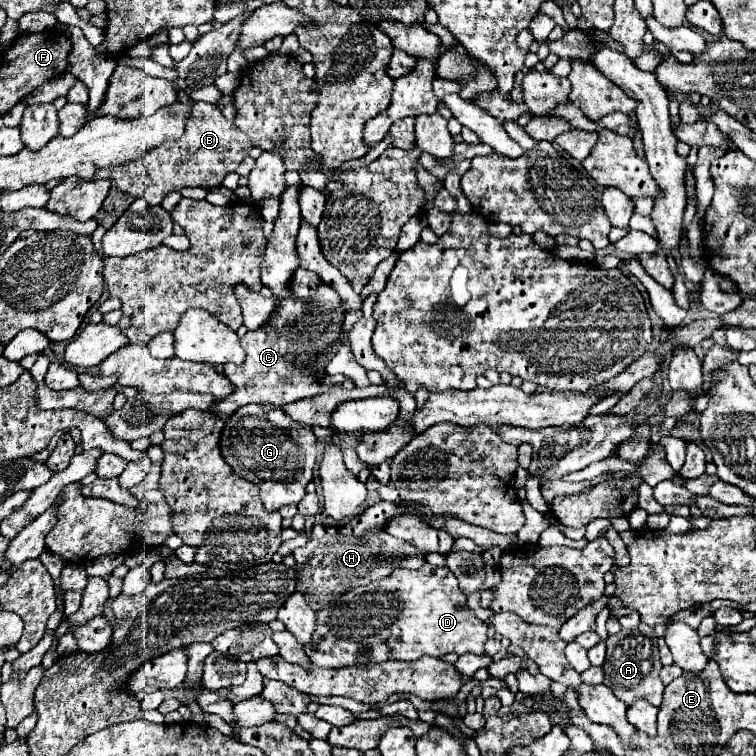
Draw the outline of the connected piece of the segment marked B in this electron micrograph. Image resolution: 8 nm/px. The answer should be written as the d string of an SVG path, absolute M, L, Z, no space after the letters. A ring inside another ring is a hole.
M194 102L190 120L186 124L186 134L178 142L164 142L158 148L146 152L146 156L132 160L130 164L120 164L114 168L102 168L94 174L94 180L108 178L118 184L122 192L130 196L144 198L150 206L160 206L162 198L170 192L200 186L200 188L214 188L220 186L228 172L234 172L238 164L248 156L252 144L244 132L240 132L230 120L226 120L216 104L208 102ZM186 144L186 150L182 150Z

